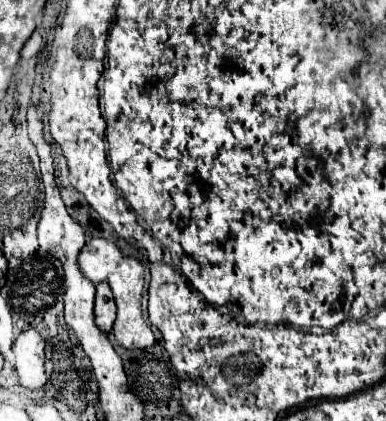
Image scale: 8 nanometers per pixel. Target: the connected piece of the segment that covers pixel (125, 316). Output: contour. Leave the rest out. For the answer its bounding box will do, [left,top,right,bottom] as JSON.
[108,256,154,348]

